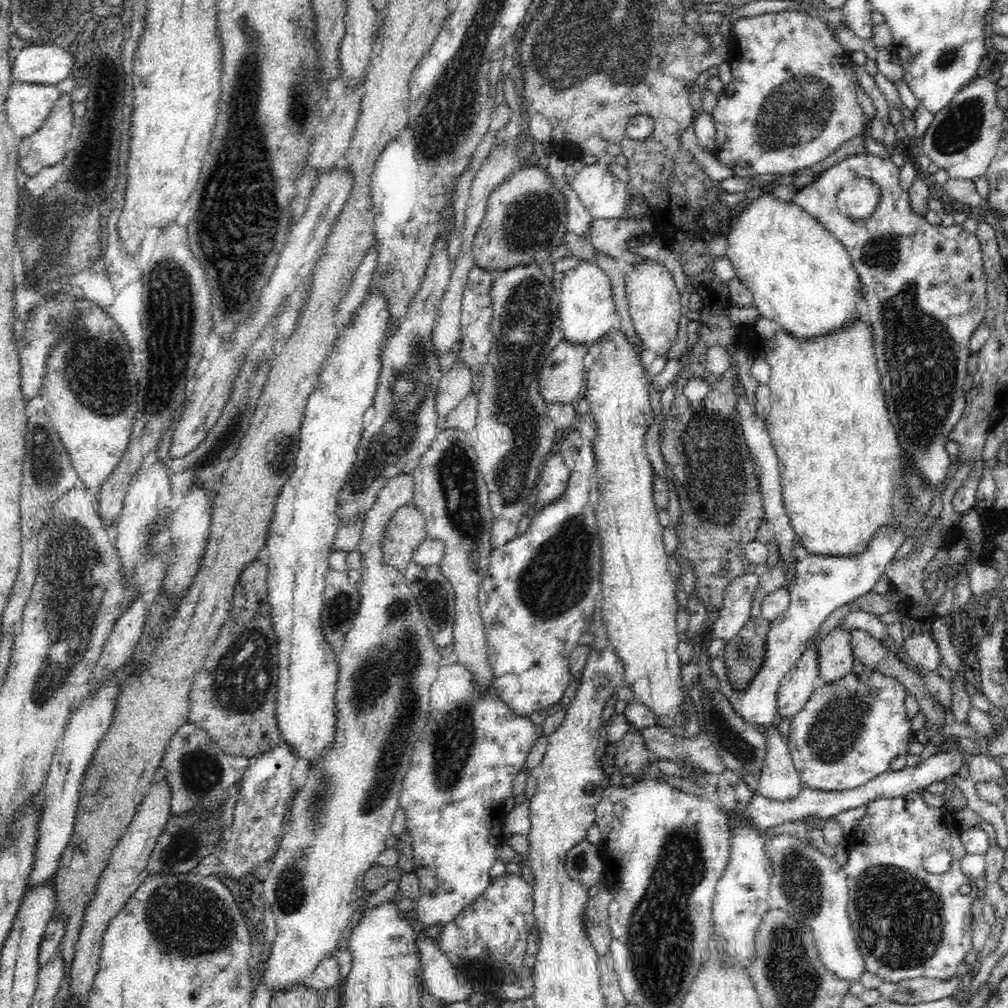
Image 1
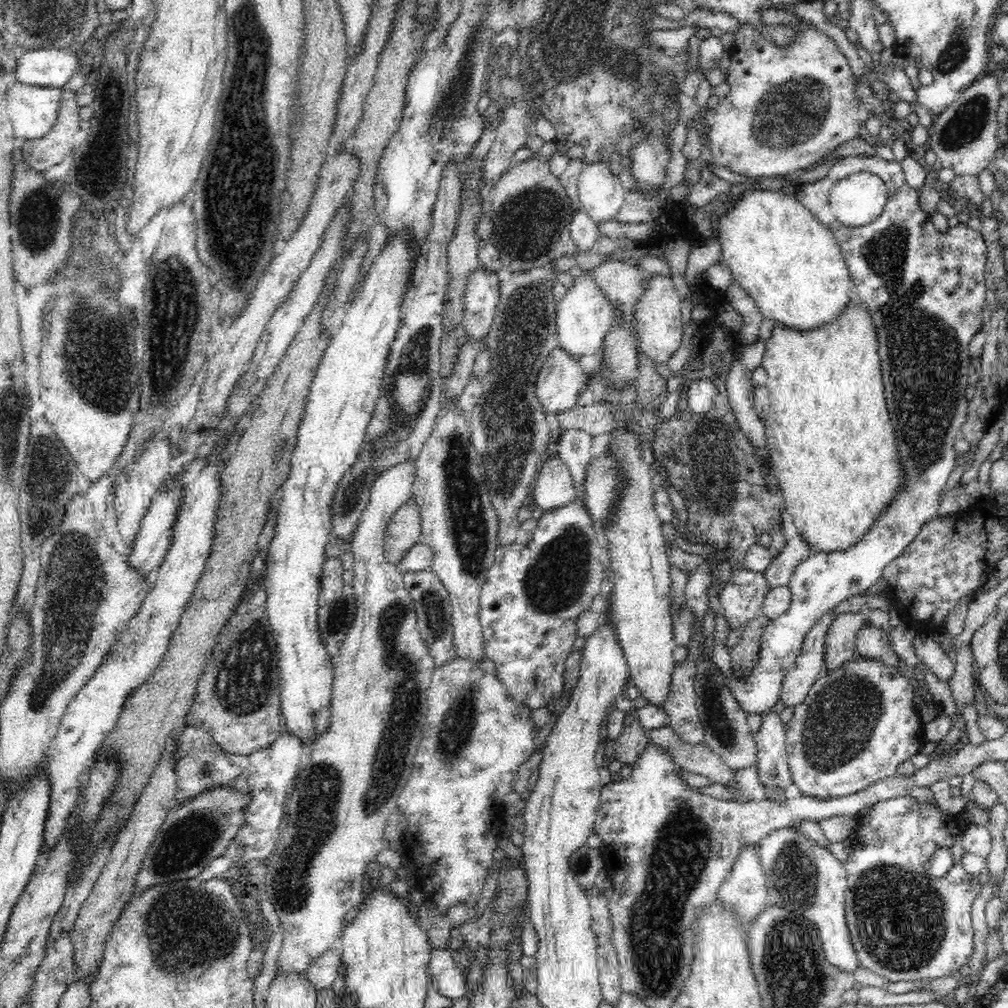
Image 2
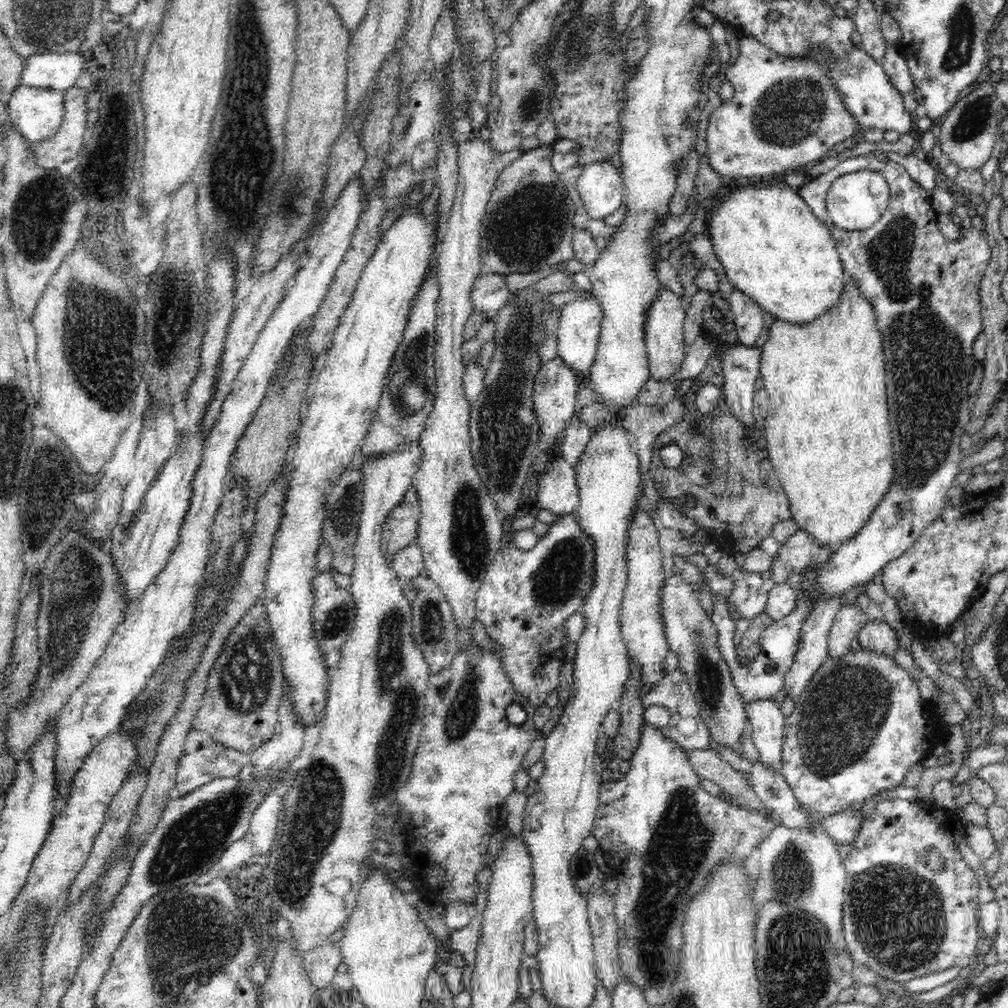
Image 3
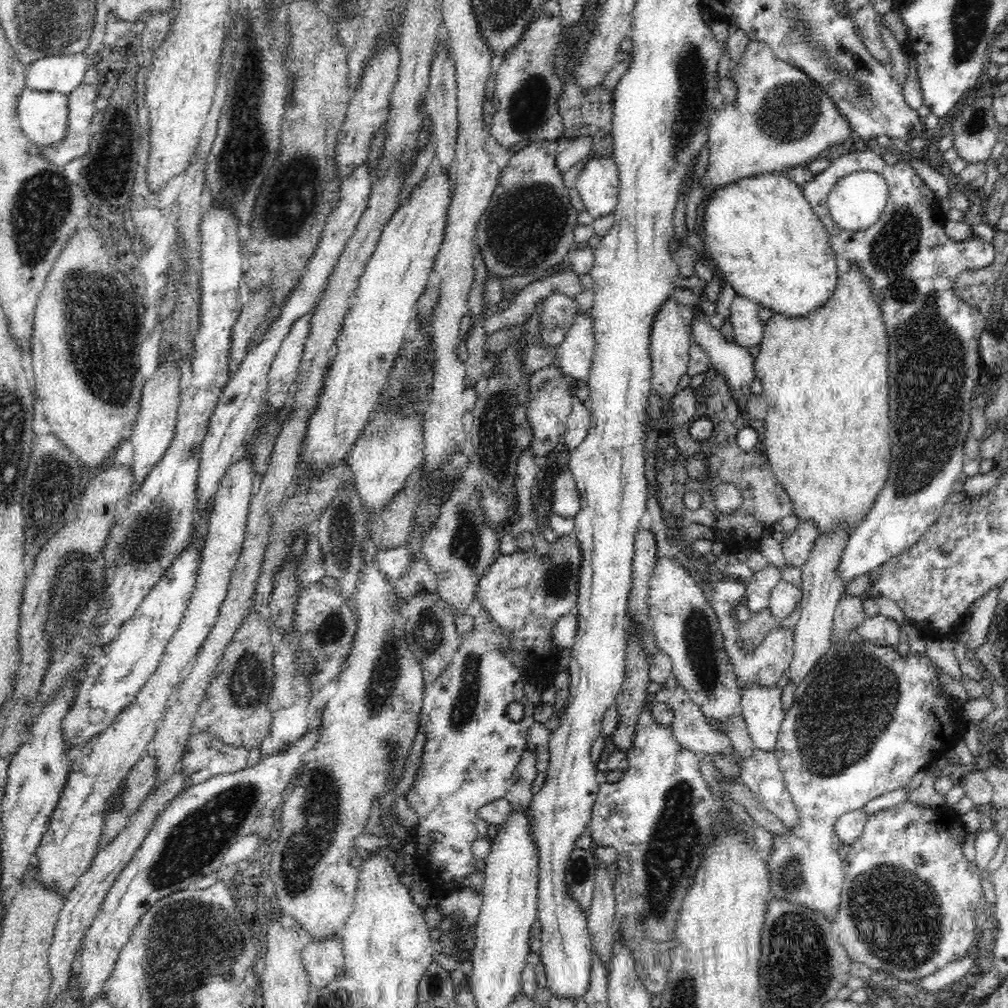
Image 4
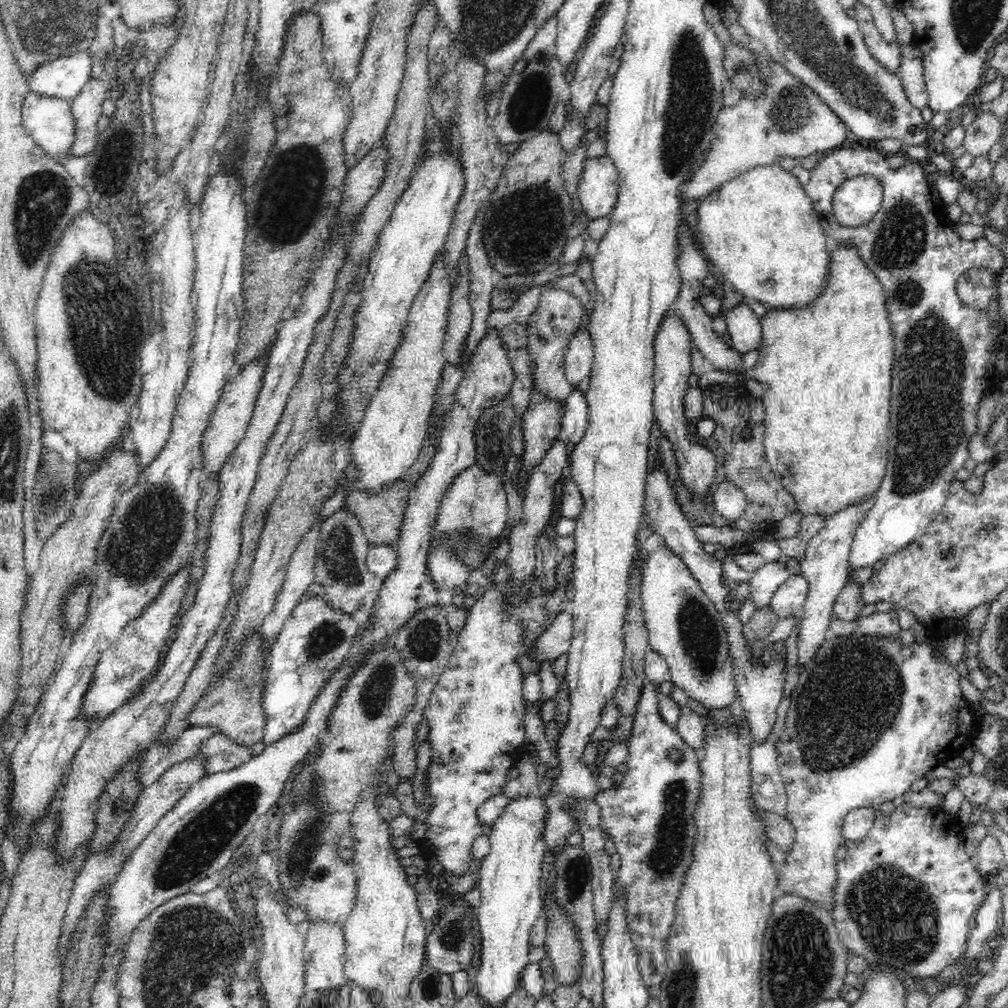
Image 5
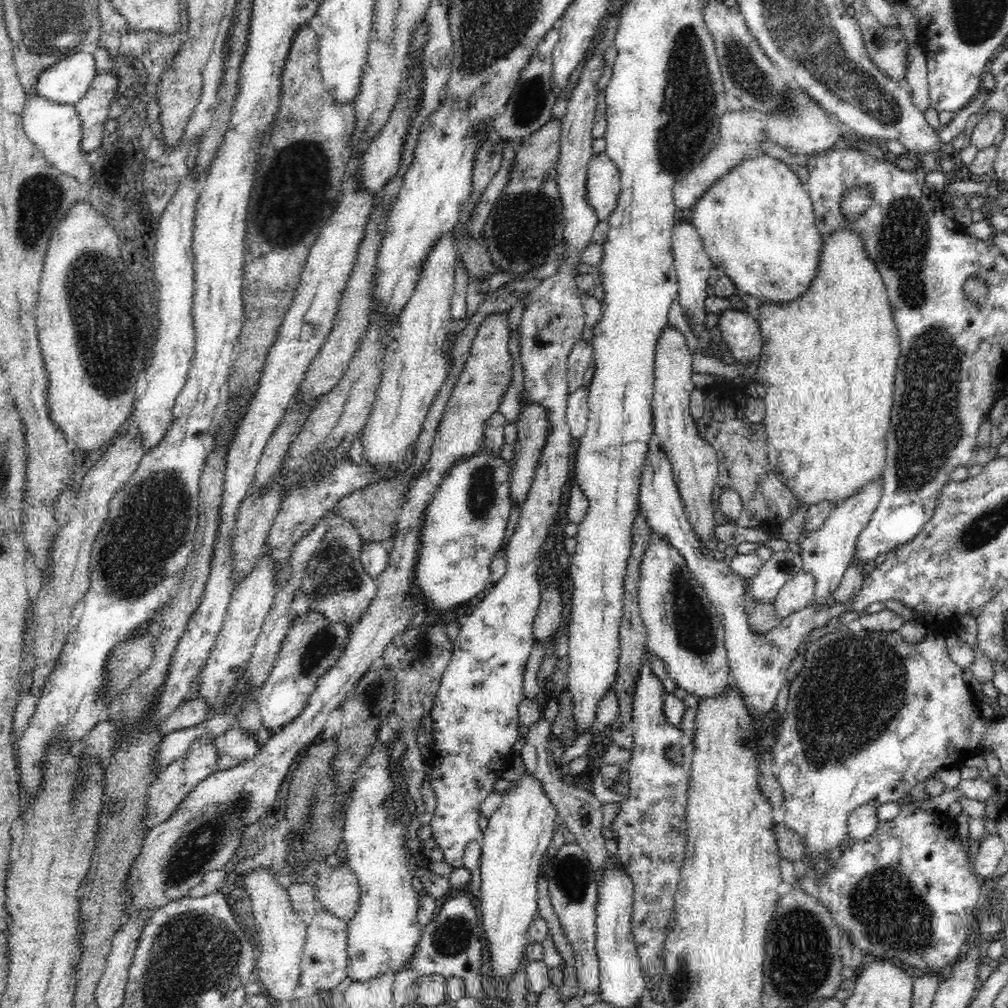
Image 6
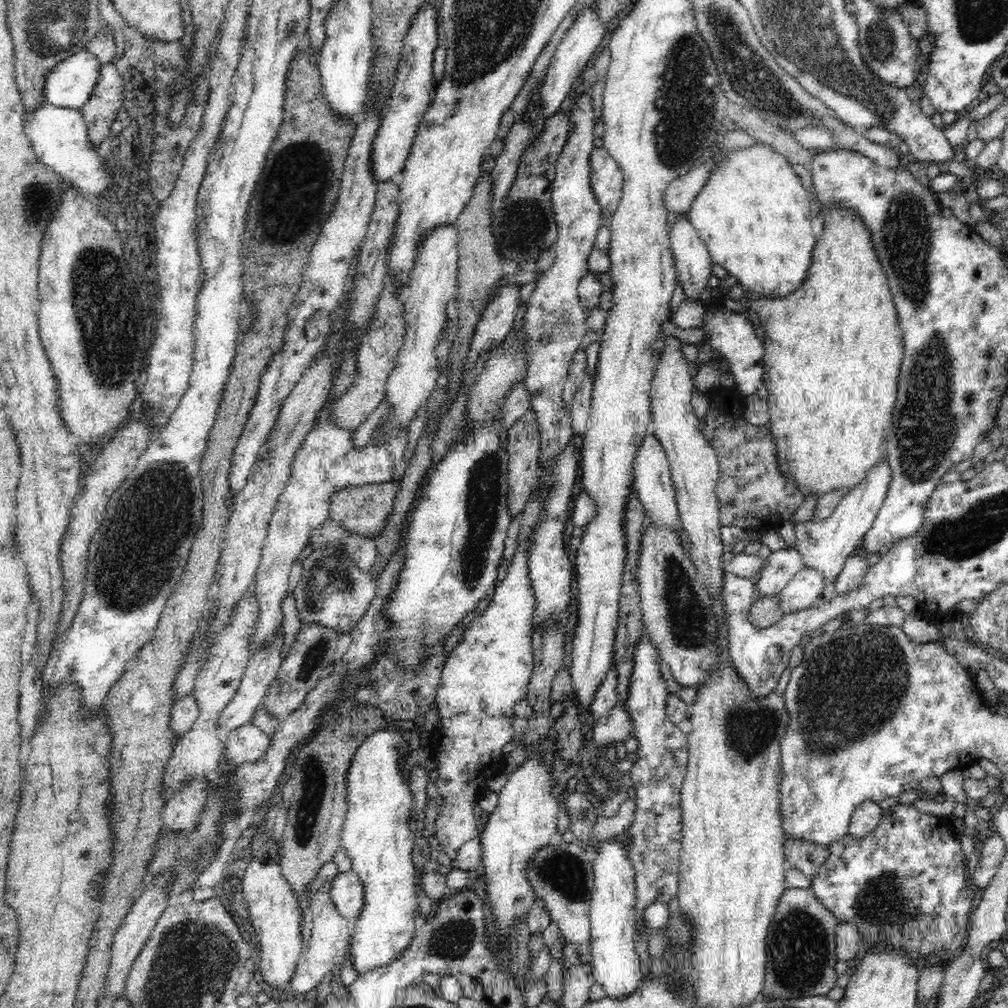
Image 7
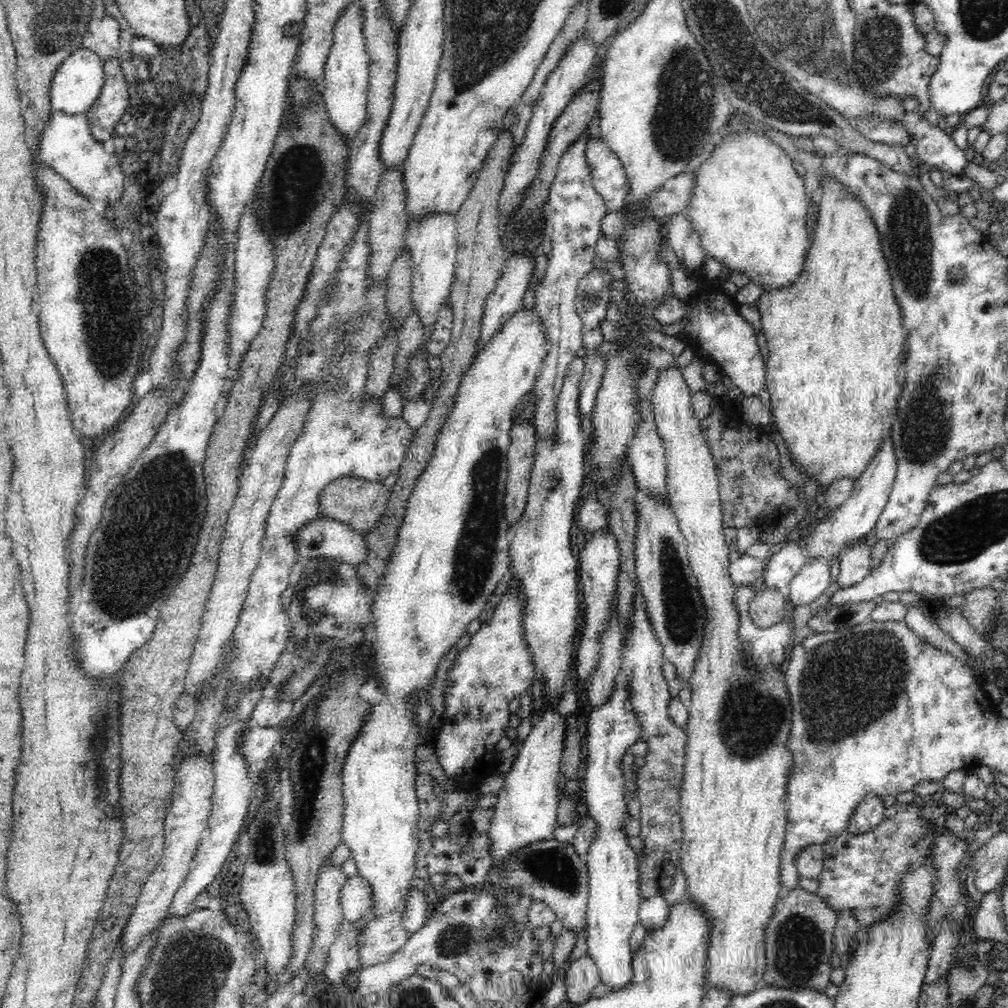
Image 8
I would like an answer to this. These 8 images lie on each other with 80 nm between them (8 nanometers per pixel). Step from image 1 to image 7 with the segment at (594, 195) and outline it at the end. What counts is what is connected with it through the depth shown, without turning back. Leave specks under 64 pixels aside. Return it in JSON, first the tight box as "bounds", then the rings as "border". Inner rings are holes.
{"bounds":[590,147,623,221],"border":[[[594,147],[590,156],[591,189],[597,198],[604,221],[619,205],[623,193],[623,172],[604,147]]]}

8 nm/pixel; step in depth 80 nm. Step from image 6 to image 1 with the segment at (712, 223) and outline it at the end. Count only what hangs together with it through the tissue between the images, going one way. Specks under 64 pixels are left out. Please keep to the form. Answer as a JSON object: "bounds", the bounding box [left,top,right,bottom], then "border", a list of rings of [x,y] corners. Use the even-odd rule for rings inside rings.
{"bounds":[725,189,863,340],"border":[[[770,189],[764,190],[762,196],[753,199],[750,204],[747,204],[745,208],[738,213],[737,217],[734,217],[733,220],[730,221],[727,233],[726,237],[728,238],[729,246],[725,256],[732,262],[736,277],[742,281],[742,284],[744,284],[746,289],[750,290],[750,293],[753,295],[753,305],[758,308],[761,317],[775,320],[782,325],[781,328],[783,328],[784,331],[790,333],[798,340],[810,340],[810,338],[818,338],[818,336],[824,336],[824,334],[832,334],[832,332],[836,332],[836,330],[840,330],[840,328],[850,326],[852,322],[856,322],[856,320],[860,318],[858,303],[863,298],[862,281],[860,281],[854,269],[846,248],[844,248],[842,242],[834,238],[822,224],[815,218],[812,218],[805,210],[802,210],[800,206],[793,202],[786,203],[780,199],[776,199],[776,197],[770,195]]]}

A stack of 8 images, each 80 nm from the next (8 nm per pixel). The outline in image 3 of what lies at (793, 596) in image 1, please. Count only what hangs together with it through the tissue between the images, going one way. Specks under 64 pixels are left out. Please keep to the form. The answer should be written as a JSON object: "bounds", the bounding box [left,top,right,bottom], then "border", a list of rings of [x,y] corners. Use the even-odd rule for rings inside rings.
{"bounds":[709,149,991,705],"border":[[[859,149],[839,162],[836,167],[828,173],[816,178],[807,179],[800,187],[798,194],[810,207],[812,214],[831,231],[831,236],[837,247],[845,272],[860,287],[862,297],[868,299],[874,305],[876,311],[876,322],[878,330],[882,333],[882,346],[886,360],[886,394],[889,406],[889,419],[891,420],[893,453],[894,453],[894,478],[884,494],[884,498],[878,502],[873,516],[854,538],[839,545],[838,550],[830,553],[825,563],[812,576],[812,567],[808,565],[801,571],[802,574],[802,596],[797,598],[794,610],[790,611],[784,618],[773,621],[763,632],[761,649],[752,662],[742,666],[737,661],[735,645],[733,644],[733,618],[727,603],[727,596],[733,587],[731,577],[714,576],[710,580],[709,590],[713,594],[713,620],[718,633],[717,645],[729,666],[731,677],[739,696],[748,705],[754,700],[770,700],[783,688],[785,674],[792,666],[802,624],[806,616],[810,614],[810,608],[818,596],[842,596],[844,592],[852,590],[856,586],[865,586],[872,582],[872,578],[888,564],[898,558],[907,548],[910,548],[921,535],[921,532],[936,517],[944,512],[944,495],[948,489],[956,484],[954,478],[959,474],[958,463],[963,458],[960,448],[960,436],[964,434],[965,426],[970,418],[970,406],[968,406],[968,384],[972,376],[973,344],[978,334],[983,332],[983,318],[980,297],[980,281],[991,260],[990,246],[987,239],[982,236],[981,230],[967,228],[963,225],[960,238],[947,240],[936,225],[938,212],[930,207],[928,197],[930,192],[920,188],[914,182],[906,169],[897,162],[880,161],[869,149]],[[861,170],[878,171],[889,184],[889,206],[884,214],[866,230],[846,231],[837,228],[830,218],[830,213],[825,204],[825,197],[830,185],[841,176],[858,172]]]}

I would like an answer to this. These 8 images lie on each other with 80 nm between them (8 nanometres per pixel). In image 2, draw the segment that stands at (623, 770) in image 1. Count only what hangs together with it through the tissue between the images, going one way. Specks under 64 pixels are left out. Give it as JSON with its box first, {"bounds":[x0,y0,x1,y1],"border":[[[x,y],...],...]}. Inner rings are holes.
{"bounds":[615,710,649,767],"border":[[[634,710],[626,711],[625,714],[624,729],[615,744],[615,760],[622,765],[633,767],[634,762],[640,759],[641,753],[647,748],[649,741],[646,730],[634,717]]]}

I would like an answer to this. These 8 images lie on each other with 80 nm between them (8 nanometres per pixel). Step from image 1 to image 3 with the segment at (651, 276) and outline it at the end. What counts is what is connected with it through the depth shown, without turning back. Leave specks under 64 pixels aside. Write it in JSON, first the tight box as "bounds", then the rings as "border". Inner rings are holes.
{"bounds":[643,285,687,382],"border":[[[660,285],[658,296],[654,298],[654,302],[646,310],[643,333],[648,363],[650,364],[650,373],[656,381],[672,382],[674,374],[680,370],[680,366],[684,362],[683,358],[687,353],[684,335],[682,335],[685,312],[683,312],[681,300],[682,298],[678,294],[674,294],[666,286]]]}

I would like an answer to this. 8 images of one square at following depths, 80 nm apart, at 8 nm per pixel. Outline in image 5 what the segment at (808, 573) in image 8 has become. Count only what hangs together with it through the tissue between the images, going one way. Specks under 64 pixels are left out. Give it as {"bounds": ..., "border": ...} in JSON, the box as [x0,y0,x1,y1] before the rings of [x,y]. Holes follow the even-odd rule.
{"bounds":[769,575,809,619],"border":[[[790,575],[774,593],[769,607],[780,619],[800,613],[801,606],[807,597],[809,585],[802,575]]]}

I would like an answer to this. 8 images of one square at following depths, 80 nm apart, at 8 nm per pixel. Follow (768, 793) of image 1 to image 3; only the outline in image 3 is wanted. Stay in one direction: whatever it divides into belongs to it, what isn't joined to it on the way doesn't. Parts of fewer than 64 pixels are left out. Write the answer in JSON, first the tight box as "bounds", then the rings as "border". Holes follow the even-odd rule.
{"bounds":[746,698,787,774],"border":[[[770,698],[754,700],[746,706],[748,729],[760,753],[759,762],[782,774],[783,733],[787,718],[783,716],[780,704]]]}

